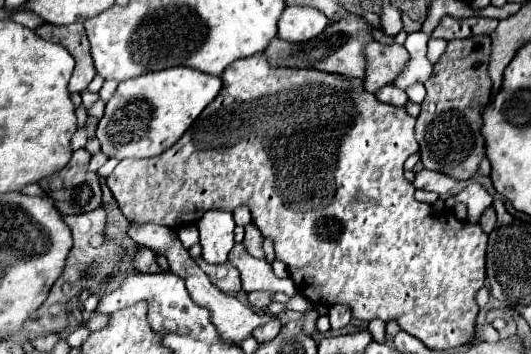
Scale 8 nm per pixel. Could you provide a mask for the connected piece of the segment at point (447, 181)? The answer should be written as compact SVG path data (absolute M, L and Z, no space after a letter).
M422 170L416 174L416 178L412 180L412 186L420 186L422 190L430 190L430 192L438 192L438 194L448 194L454 188L460 188L460 182L454 182L452 178L446 178L444 174L438 172L430 172L430 170Z

